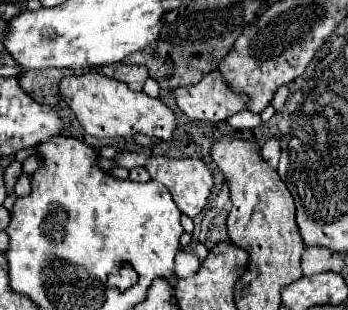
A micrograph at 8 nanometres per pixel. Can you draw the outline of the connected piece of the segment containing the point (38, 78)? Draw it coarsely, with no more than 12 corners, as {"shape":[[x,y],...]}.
{"shape":[[68,69],[24,71],[20,85],[38,103],[60,101],[58,81]]}

